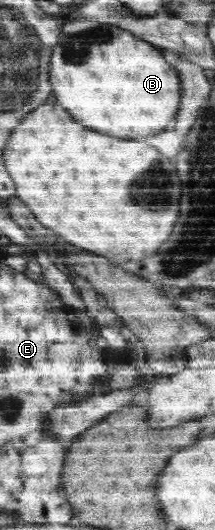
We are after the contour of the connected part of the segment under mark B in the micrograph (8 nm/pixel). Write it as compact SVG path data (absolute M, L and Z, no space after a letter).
M88 18L68 20L68 24L61 27L58 44L53 46L52 66L49 70L53 100L56 96L58 104L68 108L70 114L84 126L114 134L116 138L134 139L158 134L168 128L181 109L184 90L181 74L186 71L179 64L170 65L162 49L115 24Z

